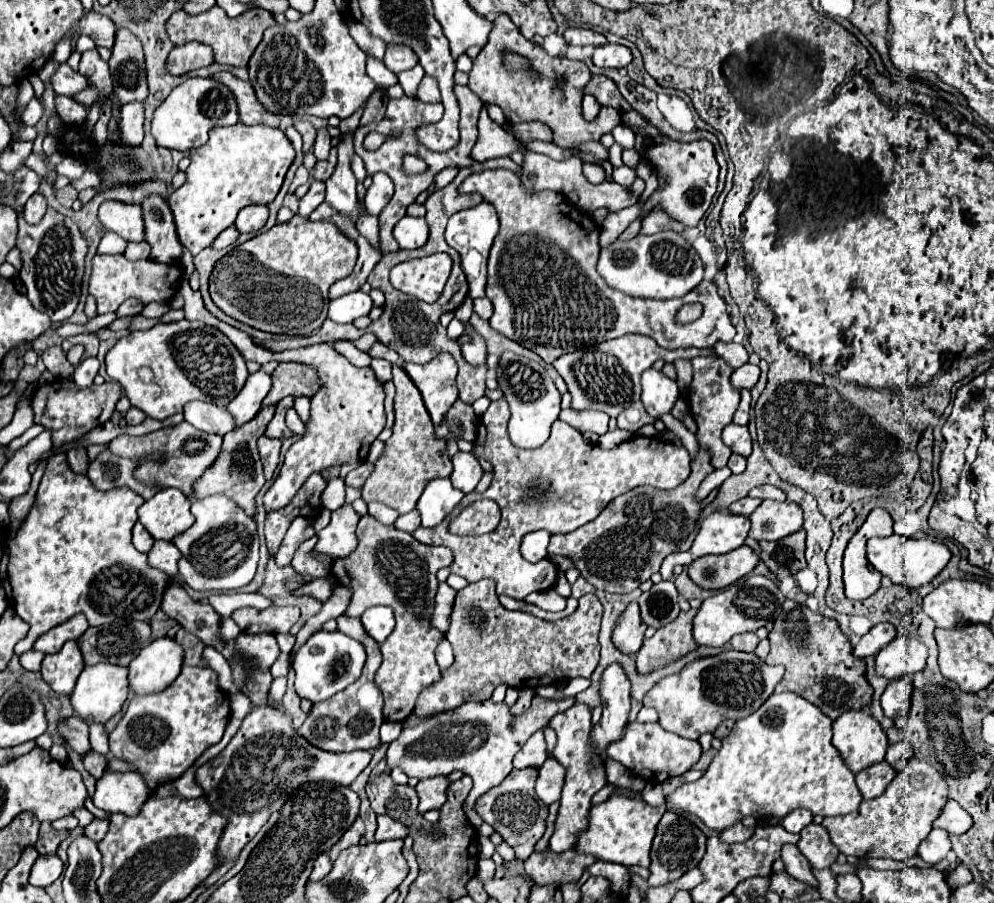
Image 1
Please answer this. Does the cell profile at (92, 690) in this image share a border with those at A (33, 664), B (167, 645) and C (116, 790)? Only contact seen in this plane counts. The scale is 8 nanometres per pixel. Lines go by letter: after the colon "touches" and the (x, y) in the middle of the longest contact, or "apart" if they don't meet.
A: apart
B: touches (128, 677)
C: apart

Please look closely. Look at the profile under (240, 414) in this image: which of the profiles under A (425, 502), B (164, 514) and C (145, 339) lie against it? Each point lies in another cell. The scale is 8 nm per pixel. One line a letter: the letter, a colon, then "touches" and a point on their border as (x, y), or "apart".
A: apart
B: apart
C: touches (239, 390)

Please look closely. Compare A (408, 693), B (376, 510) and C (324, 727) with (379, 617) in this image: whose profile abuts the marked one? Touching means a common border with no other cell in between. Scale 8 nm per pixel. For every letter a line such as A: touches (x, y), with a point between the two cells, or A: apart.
A: touches (393, 615)
B: apart
C: touches (367, 632)

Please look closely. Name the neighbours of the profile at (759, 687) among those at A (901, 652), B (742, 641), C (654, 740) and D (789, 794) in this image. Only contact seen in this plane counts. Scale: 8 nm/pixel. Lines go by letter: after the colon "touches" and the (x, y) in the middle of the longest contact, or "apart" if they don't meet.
A: apart
B: touches (742, 651)
C: touches (674, 733)
D: touches (755, 710)

